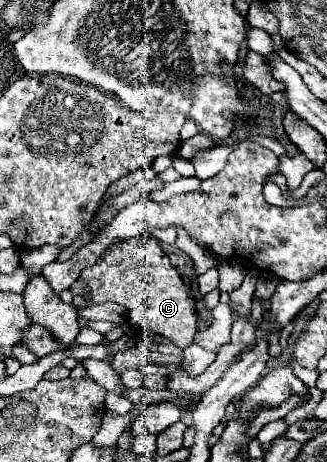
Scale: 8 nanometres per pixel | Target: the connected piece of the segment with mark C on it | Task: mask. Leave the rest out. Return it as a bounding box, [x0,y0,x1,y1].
[82,236,198,348]

